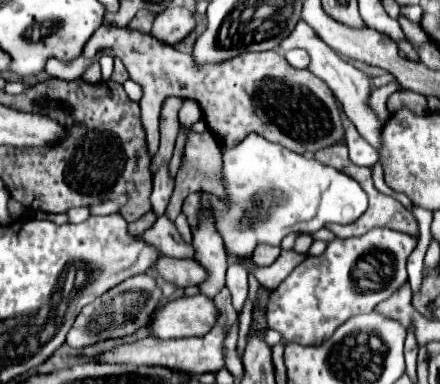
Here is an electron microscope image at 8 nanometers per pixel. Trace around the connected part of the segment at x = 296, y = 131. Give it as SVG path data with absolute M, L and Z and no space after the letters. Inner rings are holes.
M102 24L100 30L92 34L78 58L70 62L48 60L44 72L52 78L76 80L104 54L120 58L130 78L144 88L144 96L140 100L141 121L146 130L146 148L150 156L156 154L159 148L160 111L164 98L168 96L196 100L204 112L208 128L226 146L236 146L250 132L258 132L270 142L278 142L280 146L298 154L316 152L344 140L344 126L340 122L340 112L332 90L310 70L298 70L290 66L286 58L274 50L260 54L244 52L226 62L210 62L200 66L192 54L184 54L174 46L166 46L150 34Z

